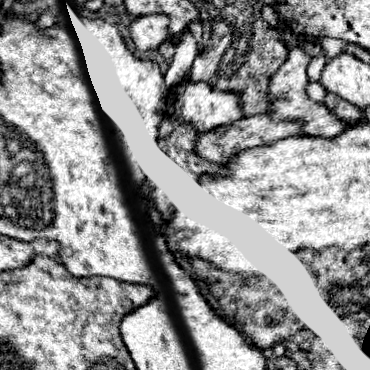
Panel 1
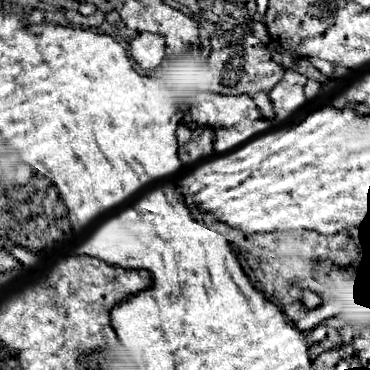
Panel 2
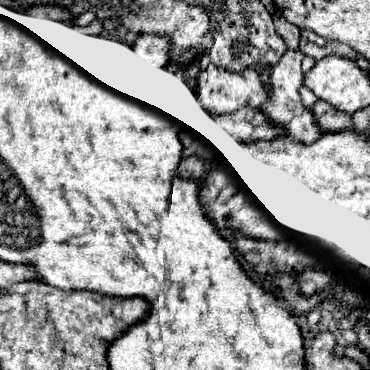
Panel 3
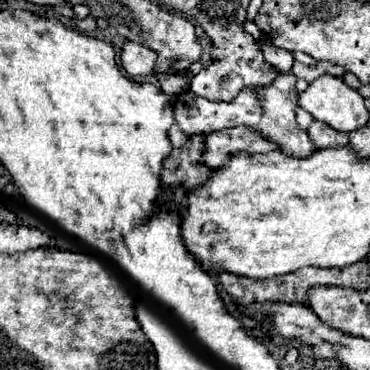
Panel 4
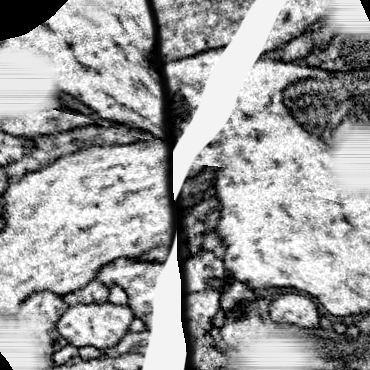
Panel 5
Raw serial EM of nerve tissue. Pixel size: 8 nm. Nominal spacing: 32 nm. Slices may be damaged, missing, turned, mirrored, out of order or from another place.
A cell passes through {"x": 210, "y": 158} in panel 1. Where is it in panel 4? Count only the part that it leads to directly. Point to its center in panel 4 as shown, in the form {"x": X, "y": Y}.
{"x": 219, "y": 147}

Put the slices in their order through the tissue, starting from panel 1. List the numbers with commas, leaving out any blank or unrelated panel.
1, 2, 3, 4, 5

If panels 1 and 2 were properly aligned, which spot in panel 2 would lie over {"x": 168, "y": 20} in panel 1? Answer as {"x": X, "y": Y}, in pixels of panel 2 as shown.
{"x": 166, "y": 38}

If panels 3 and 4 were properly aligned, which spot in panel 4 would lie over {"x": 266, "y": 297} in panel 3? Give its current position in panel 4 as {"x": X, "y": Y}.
{"x": 247, "y": 332}

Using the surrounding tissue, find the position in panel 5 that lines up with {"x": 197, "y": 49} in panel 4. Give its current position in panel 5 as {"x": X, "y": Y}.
{"x": 227, "y": 336}

